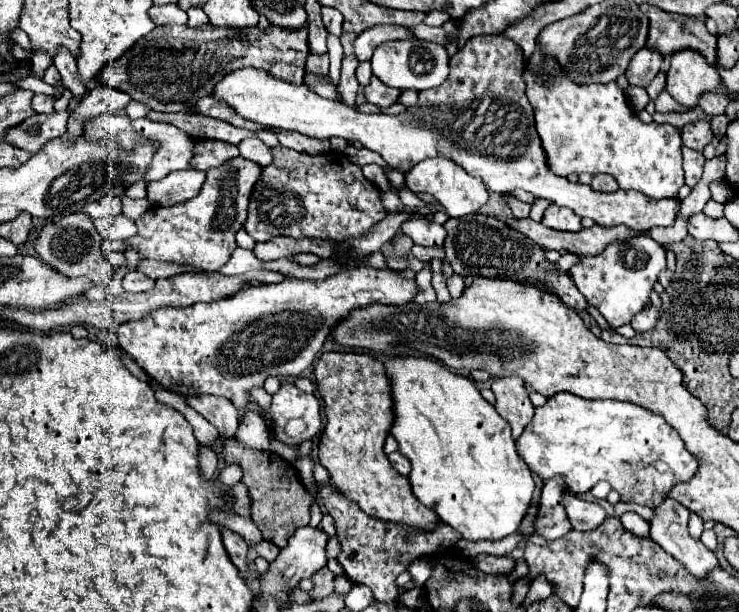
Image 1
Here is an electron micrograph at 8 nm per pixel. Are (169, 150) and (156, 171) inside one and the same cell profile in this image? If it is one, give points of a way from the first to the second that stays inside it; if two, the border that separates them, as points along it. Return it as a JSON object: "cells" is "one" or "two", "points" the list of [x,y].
{"cells":"one","points":[[159,165]]}

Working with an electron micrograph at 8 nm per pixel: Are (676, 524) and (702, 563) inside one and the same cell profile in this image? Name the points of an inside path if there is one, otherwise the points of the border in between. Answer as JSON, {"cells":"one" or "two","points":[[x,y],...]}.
{"cells":"one","points":[[684,547]]}

